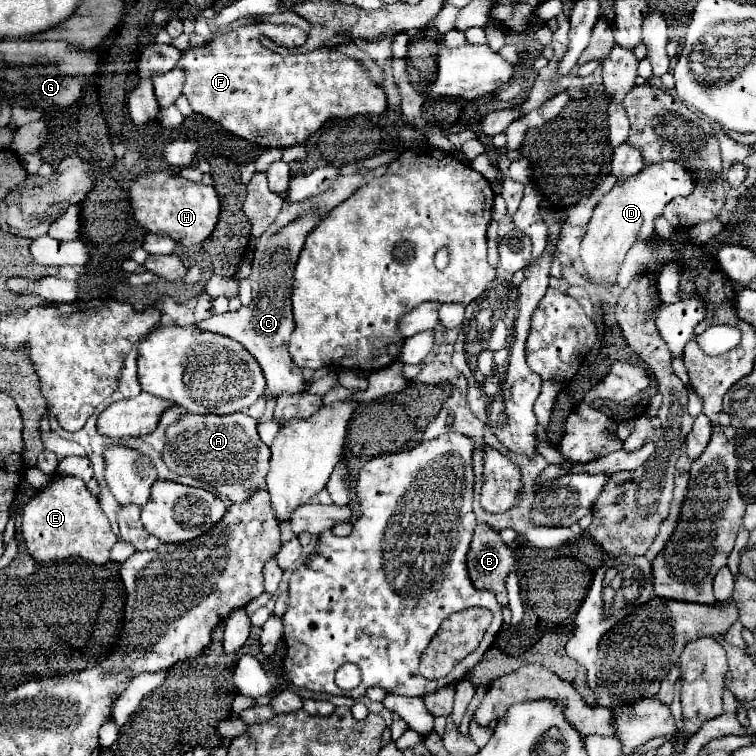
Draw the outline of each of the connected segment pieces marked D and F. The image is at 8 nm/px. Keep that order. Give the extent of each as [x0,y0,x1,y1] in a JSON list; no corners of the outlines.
[[580,161,694,283],[177,22,388,149]]

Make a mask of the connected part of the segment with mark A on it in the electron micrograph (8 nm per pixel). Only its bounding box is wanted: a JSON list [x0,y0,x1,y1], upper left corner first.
[162,413,270,503]

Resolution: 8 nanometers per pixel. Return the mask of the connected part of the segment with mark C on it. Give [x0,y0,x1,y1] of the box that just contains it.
[198,213,318,397]

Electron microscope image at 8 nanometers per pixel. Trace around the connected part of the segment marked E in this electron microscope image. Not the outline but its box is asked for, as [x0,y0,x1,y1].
[20,473,118,565]

